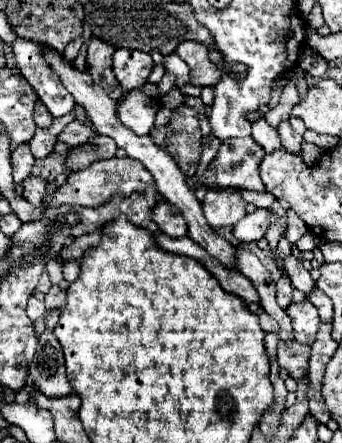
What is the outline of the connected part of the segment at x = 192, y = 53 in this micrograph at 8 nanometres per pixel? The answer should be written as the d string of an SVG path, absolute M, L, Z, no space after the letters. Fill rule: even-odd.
M180 44L176 54L190 68L190 84L194 86L216 86L222 78L222 72L210 62L208 50L202 44Z

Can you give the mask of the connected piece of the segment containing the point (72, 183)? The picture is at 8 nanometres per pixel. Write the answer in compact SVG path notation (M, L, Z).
M108 158L108 160L98 160L94 164L90 164L84 170L72 172L68 174L66 182L54 190L54 194L50 196L50 202L46 206L50 208L58 208L62 204L68 206L88 206L88 208L96 208L98 204L106 202L112 194L124 194L130 196L132 192L144 192L146 186L154 184L150 172L146 172L146 168L142 164L138 164L138 160L130 160L126 158Z

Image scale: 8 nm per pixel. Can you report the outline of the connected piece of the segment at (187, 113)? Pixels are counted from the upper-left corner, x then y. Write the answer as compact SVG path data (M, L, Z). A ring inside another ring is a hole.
M186 104L178 106L166 126L154 126L150 130L150 138L154 144L166 148L186 176L196 174L202 156L202 134L196 108Z

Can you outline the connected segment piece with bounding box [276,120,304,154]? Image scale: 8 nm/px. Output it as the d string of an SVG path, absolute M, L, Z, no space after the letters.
M288 120L280 122L280 124L278 124L278 128L276 128L276 132L280 134L282 146L284 146L288 152L300 154L300 144L302 144L304 140L302 140L302 136L298 136L298 134L292 130L292 126L288 124Z

